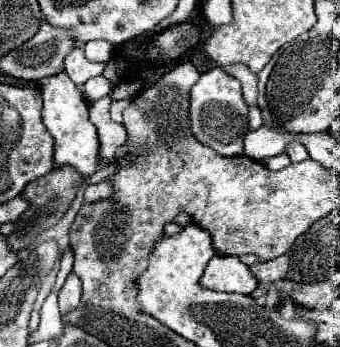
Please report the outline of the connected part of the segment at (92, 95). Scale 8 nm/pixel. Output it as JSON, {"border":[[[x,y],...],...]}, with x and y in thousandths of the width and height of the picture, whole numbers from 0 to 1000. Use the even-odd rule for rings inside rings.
{"border":[[[271,222],[253,245],[247,245],[247,274],[259,291],[288,291],[312,274],[324,274],[329,262],[329,239],[312,222]]]}

